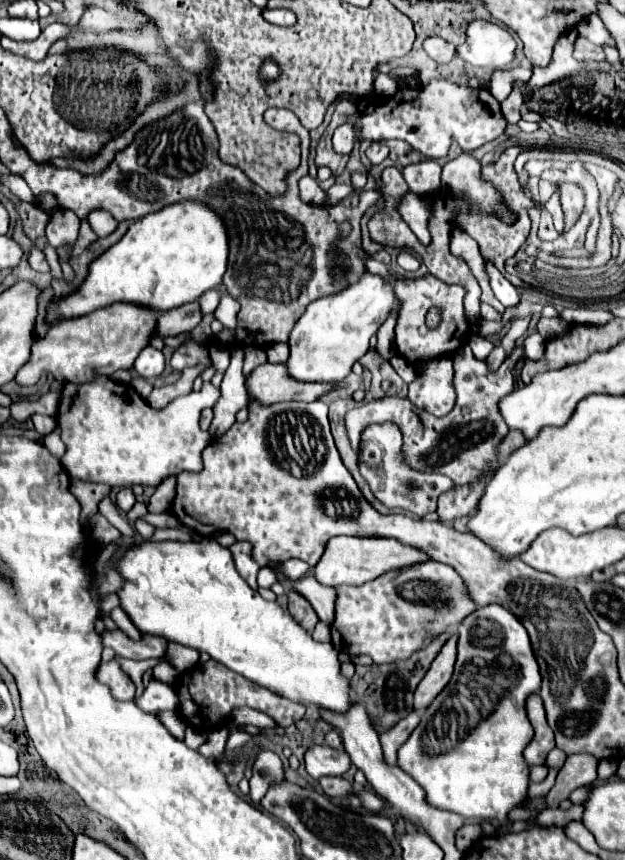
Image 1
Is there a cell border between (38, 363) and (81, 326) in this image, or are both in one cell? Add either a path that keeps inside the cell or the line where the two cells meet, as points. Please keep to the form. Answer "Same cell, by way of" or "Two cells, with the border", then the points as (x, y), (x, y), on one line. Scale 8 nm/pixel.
Same cell, by way of (55, 342)

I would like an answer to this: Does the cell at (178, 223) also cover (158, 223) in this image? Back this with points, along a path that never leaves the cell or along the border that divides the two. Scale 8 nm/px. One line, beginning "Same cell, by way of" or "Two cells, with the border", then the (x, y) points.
Same cell, by way of (169, 217)

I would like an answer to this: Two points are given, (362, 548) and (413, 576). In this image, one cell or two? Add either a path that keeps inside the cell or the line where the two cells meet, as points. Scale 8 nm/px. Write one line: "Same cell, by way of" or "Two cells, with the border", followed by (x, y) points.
Two cells, with the border (335, 588), (342, 585), (360, 586), (377, 579), (388, 571), (414, 566), (414, 563), (425, 562), (428, 557)

